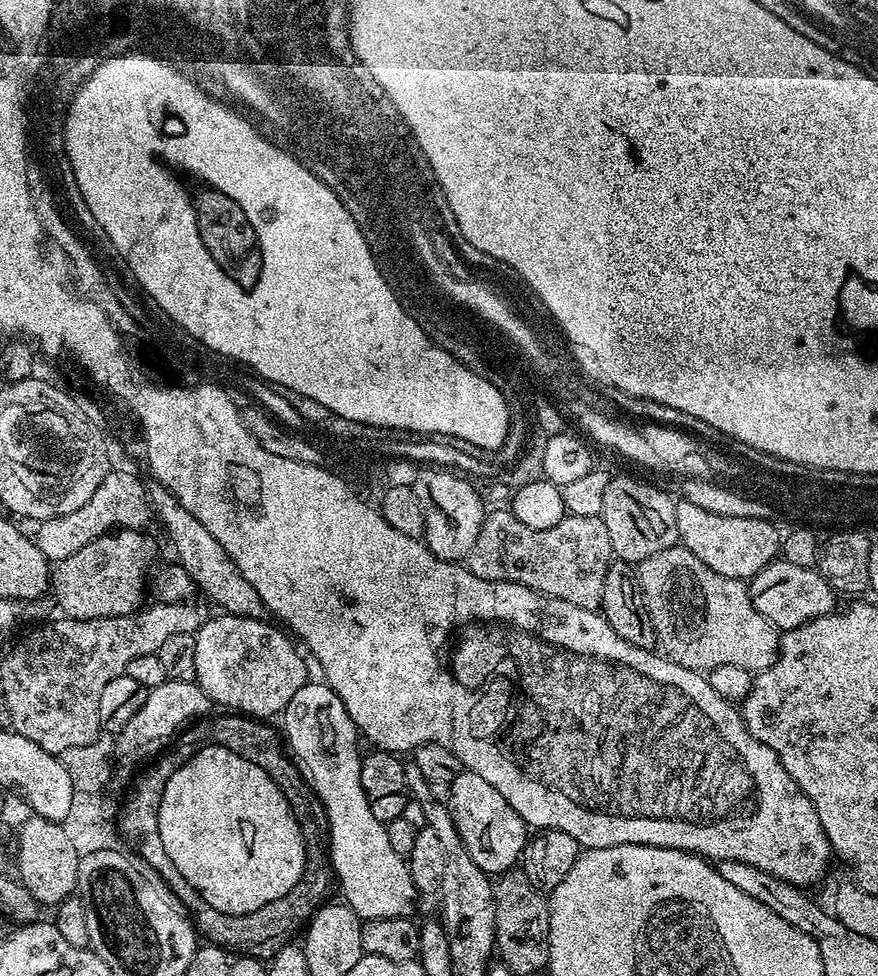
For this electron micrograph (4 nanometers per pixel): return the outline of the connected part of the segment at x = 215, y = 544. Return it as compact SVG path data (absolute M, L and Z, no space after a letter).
M151 483L148 487L149 504L153 508L157 521L160 520L170 538L170 542L176 552L175 559L182 565L191 580L197 585L197 589L218 604L221 611L227 615L240 617L258 617L265 615L264 603L258 598L258 592L242 577L238 566L234 566L234 560L222 549L222 544L208 530L202 526L194 514L180 502L176 496L170 494L161 484Z

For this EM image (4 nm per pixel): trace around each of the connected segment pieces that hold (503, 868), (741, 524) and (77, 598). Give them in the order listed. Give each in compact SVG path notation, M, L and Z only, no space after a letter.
M461 770L458 778L452 780L446 804L451 809L466 850L481 870L489 874L503 874L517 867L528 845L530 829L514 806L510 806L510 802L506 802L506 798L502 798L490 782L486 782L486 778L476 772Z
M695 499L676 500L676 521L678 522L679 543L689 548L710 570L726 574L726 578L749 581L769 562L777 559L780 551L781 533L776 533L771 519L758 517L724 516L703 503L695 504Z
M117 528L94 538L78 554L59 561L51 569L50 588L53 593L56 591L56 600L64 611L61 613L73 620L93 620L131 616L141 611L140 599L144 588L146 592L146 581L153 571L152 559L156 556L156 544L148 534L139 528Z

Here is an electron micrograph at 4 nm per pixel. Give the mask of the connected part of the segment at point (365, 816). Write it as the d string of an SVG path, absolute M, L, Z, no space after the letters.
M309 682L290 698L284 708L282 721L282 736L290 749L290 756L295 761L297 770L302 778L318 796L329 818L330 861L333 875L342 890L343 901L351 906L361 921L381 920L392 917L411 917L416 906L418 893L410 878L409 868L405 857L395 853L390 845L390 834L385 821L374 818L374 810L370 810L370 802L366 798L366 790L362 790L360 777L360 762L362 751L356 745L358 733L356 723L350 718L342 698L327 682Z

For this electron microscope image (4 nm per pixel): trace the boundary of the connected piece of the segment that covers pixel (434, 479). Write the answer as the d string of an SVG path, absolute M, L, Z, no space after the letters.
M424 466L411 481L412 489L424 506L425 544L439 560L453 562L463 561L470 554L474 541L478 539L478 530L482 530L482 522L486 515L484 500L480 492L468 480L455 476L455 471L444 466Z

